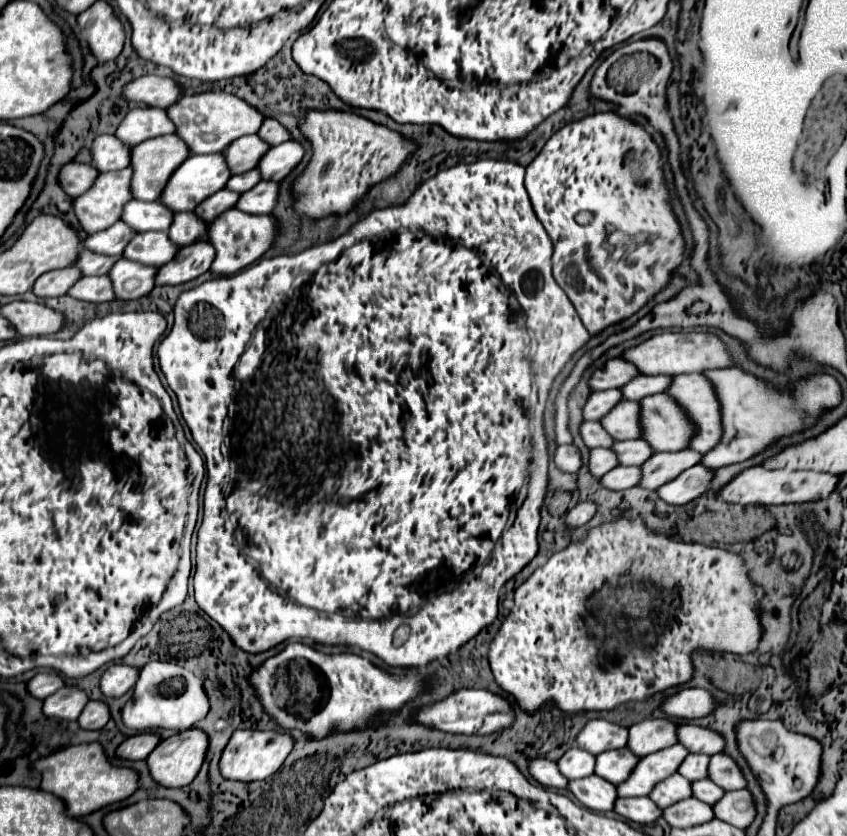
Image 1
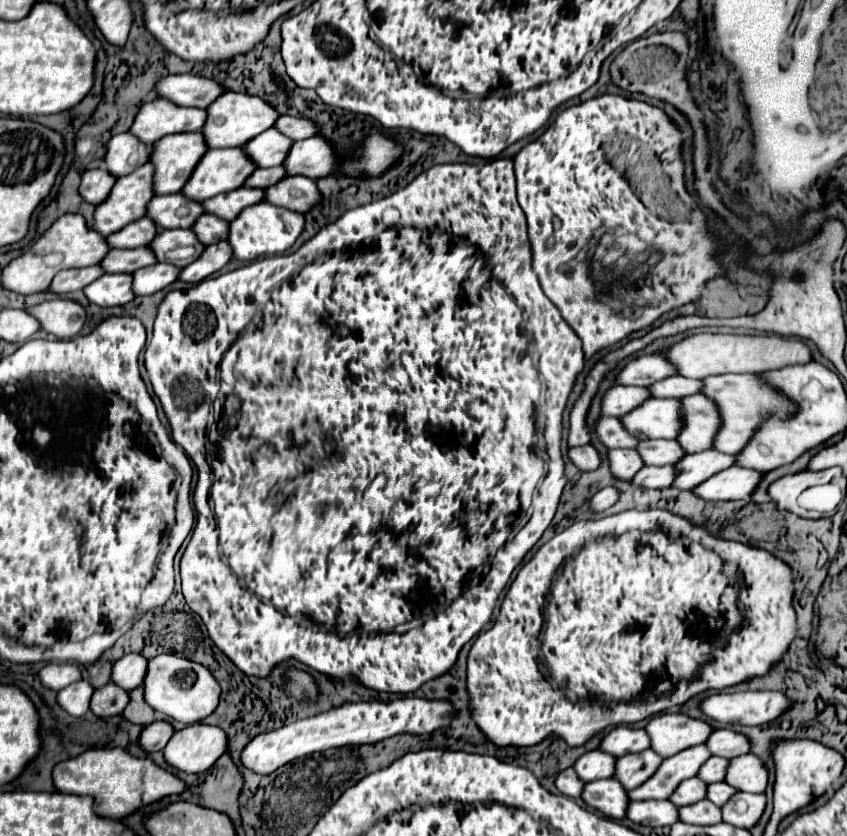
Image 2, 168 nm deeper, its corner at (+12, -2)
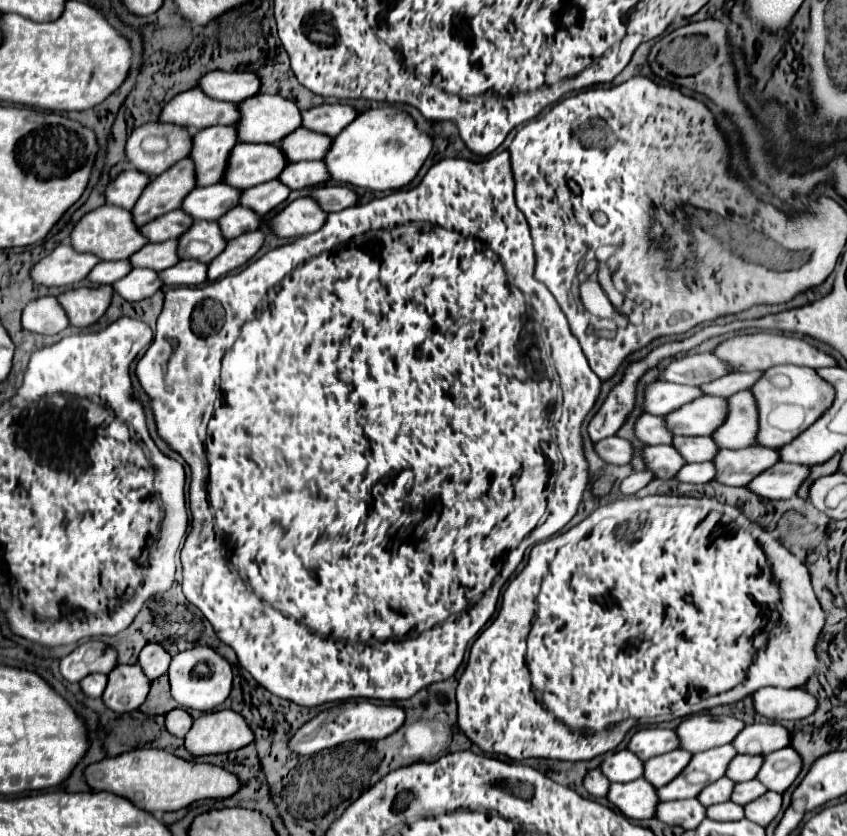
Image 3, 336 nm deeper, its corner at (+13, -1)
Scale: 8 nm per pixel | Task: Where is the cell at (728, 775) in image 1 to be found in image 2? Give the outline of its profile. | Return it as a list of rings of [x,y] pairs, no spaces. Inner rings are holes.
[[[741,755],[731,759],[731,765],[727,769],[729,785],[737,787],[739,791],[749,793],[765,793],[769,785],[769,769],[767,763],[757,755]]]

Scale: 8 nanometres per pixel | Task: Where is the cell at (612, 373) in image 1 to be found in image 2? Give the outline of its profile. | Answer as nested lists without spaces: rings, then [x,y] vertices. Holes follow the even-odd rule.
[[[651,355],[651,357],[639,357],[631,363],[627,363],[627,367],[619,373],[617,383],[619,385],[653,385],[655,381],[667,379],[679,375],[679,369],[675,369],[675,365],[671,365],[671,361],[663,359],[661,355]]]

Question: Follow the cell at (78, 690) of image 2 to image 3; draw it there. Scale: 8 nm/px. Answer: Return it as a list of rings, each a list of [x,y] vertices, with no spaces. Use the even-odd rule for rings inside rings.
[[[90,674],[80,680],[80,690],[88,698],[100,698],[106,688],[106,674]]]

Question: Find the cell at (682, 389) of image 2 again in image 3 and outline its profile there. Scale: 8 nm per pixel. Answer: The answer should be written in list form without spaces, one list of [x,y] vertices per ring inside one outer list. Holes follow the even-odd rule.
[[[742,372],[742,374],[726,374],[722,378],[716,378],[712,382],[706,382],[700,386],[702,394],[710,394],[710,396],[732,396],[734,392],[746,390],[750,388],[750,384],[754,384],[754,380],[760,376],[762,372]]]

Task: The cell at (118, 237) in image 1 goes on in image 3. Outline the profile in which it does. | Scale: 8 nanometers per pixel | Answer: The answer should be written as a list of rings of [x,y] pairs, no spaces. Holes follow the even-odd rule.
[[[174,210],[140,226],[140,232],[148,238],[148,242],[164,242],[170,238],[178,238],[186,228],[190,228],[190,224],[190,216],[182,214],[180,210]]]

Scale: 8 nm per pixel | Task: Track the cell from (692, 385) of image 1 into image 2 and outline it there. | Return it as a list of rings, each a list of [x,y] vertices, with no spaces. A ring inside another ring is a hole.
[[[715,375],[703,379],[705,389],[703,393],[711,397],[721,411],[723,425],[715,437],[715,449],[723,453],[739,453],[747,441],[751,441],[753,433],[767,417],[793,417],[797,413],[795,401],[791,401],[783,391],[765,383],[759,375]]]

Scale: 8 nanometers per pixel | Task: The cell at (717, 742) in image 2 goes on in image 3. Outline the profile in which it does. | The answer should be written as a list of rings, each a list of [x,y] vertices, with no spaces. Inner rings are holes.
[[[750,724],[736,734],[732,746],[738,754],[770,754],[774,750],[786,748],[790,734],[780,724]]]

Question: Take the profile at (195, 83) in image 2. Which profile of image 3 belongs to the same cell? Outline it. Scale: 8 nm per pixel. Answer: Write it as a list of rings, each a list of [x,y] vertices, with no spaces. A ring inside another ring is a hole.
[[[208,72],[198,80],[198,88],[212,100],[238,102],[260,90],[260,80],[252,72]]]

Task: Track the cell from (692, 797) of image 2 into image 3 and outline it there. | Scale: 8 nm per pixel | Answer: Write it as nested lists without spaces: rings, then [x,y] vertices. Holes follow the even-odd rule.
[[[720,778],[708,786],[702,788],[702,792],[696,796],[700,804],[704,806],[712,806],[712,804],[720,804],[720,802],[728,802],[730,800],[730,792],[732,792],[734,782],[728,778]]]

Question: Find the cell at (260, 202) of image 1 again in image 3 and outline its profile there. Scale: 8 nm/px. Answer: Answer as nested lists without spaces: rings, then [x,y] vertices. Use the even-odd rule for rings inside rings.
[[[316,184],[316,186],[308,186],[306,188],[308,196],[312,200],[318,202],[318,206],[324,212],[338,212],[344,208],[350,208],[356,204],[358,196],[354,190],[344,188],[344,186],[326,186],[326,184]]]

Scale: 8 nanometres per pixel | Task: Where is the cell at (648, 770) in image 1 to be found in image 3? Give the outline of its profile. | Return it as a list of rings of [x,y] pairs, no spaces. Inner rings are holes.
[[[730,744],[710,748],[706,752],[698,752],[690,758],[688,766],[666,786],[656,788],[658,798],[664,800],[682,800],[682,798],[696,798],[700,788],[706,784],[722,778],[726,764],[734,758],[734,748]]]

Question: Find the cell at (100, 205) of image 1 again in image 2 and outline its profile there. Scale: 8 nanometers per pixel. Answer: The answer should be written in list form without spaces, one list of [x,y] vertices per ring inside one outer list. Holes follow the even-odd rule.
[[[147,163],[133,173],[119,177],[109,199],[97,205],[95,229],[103,235],[117,233],[125,225],[147,215],[147,205],[155,191],[151,189],[151,177],[155,175],[155,165]]]

